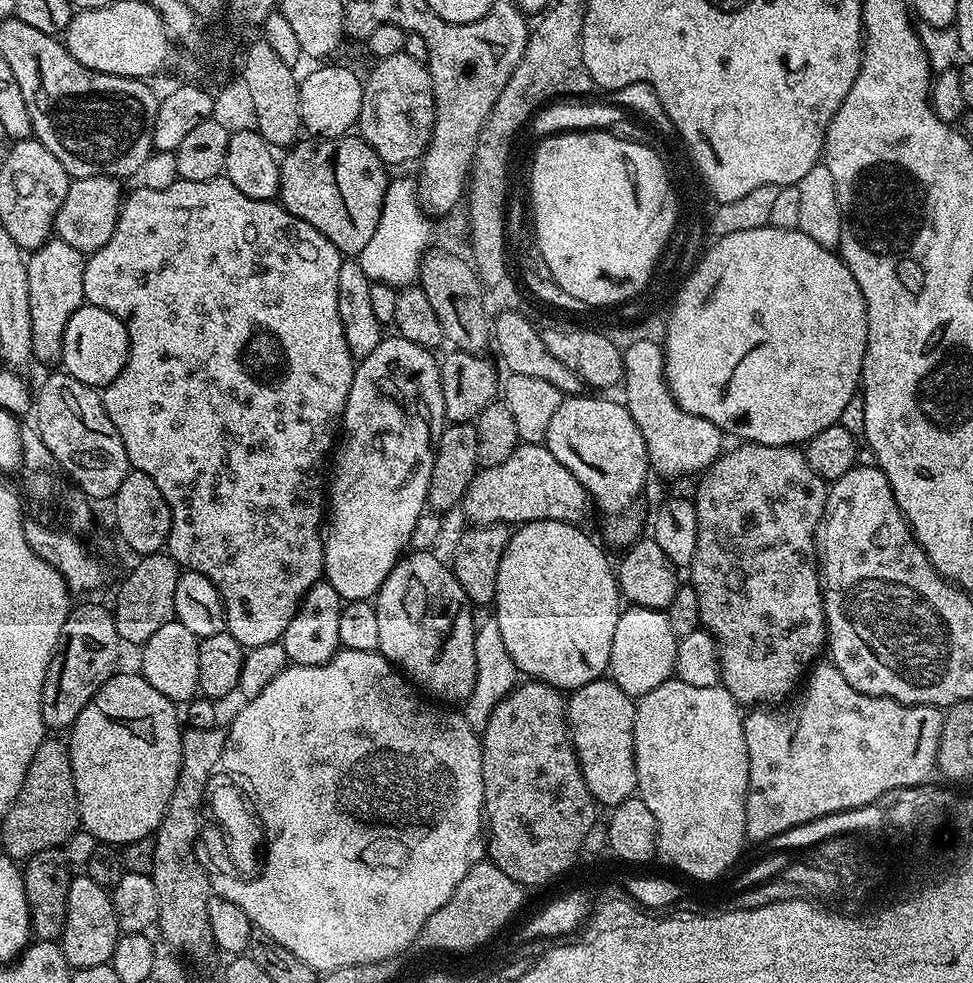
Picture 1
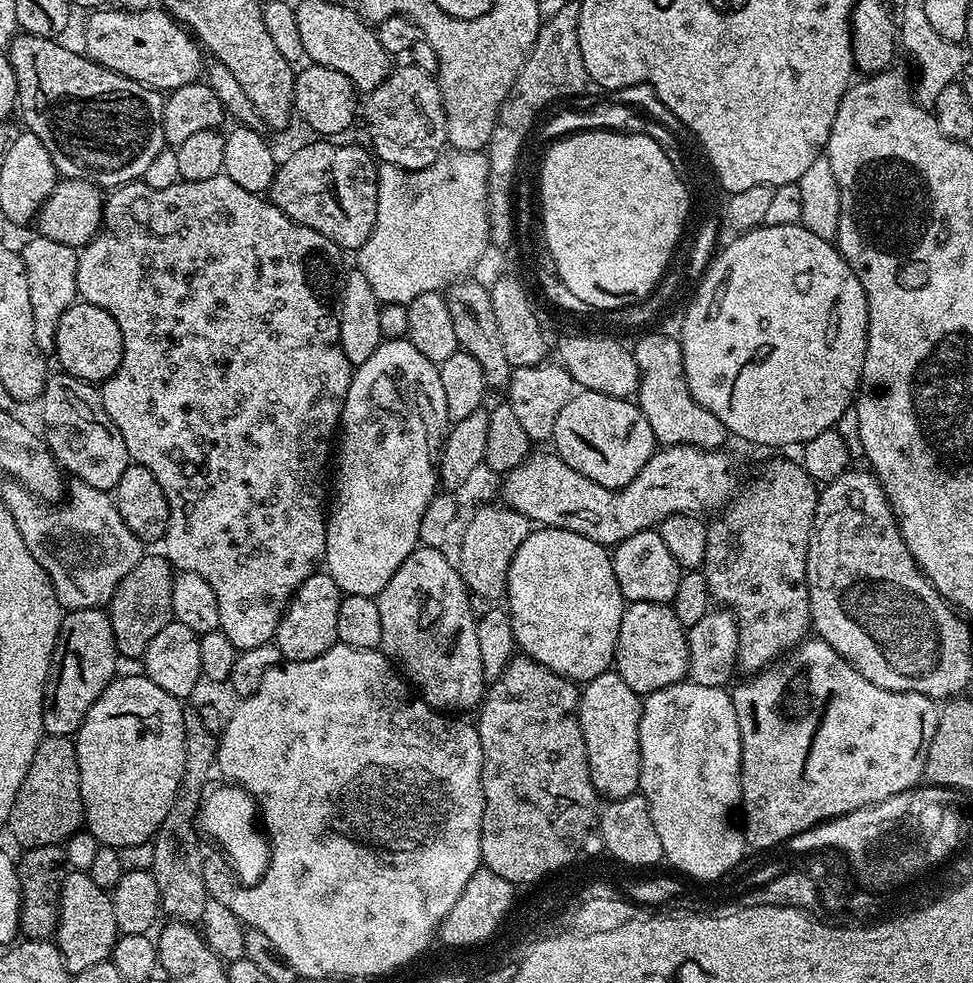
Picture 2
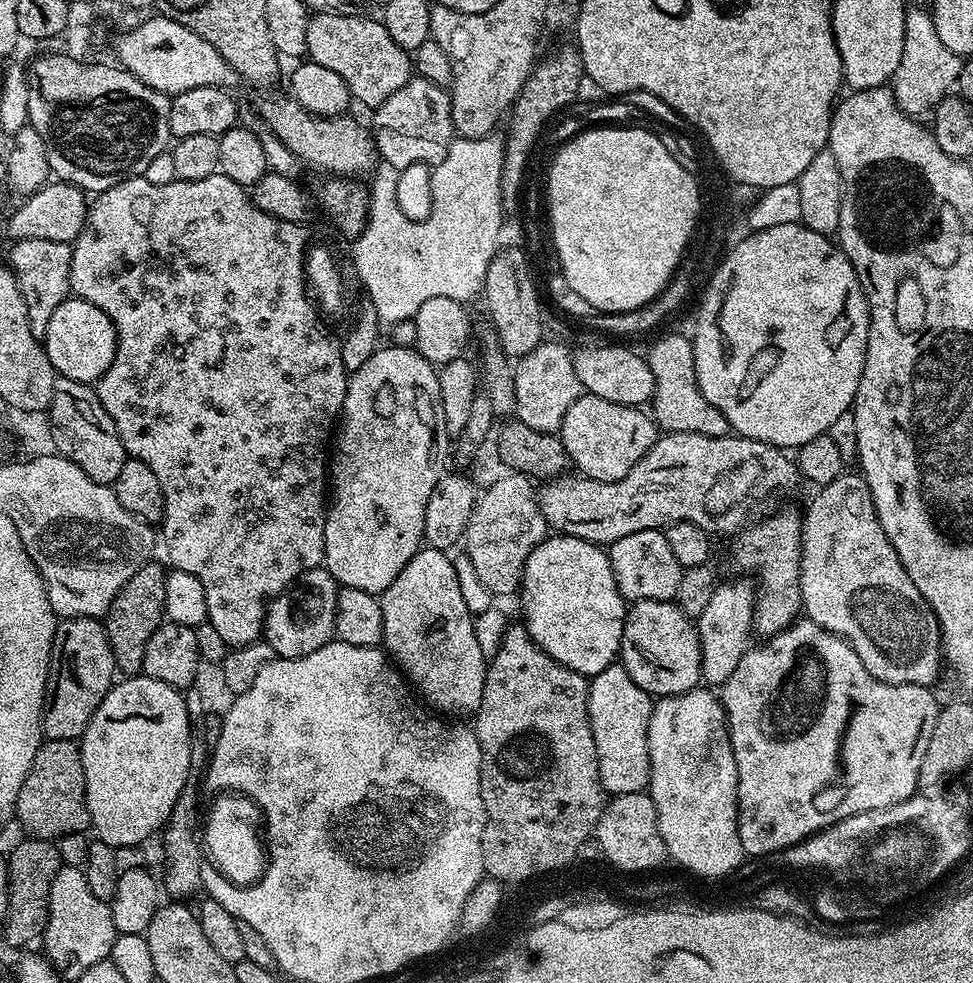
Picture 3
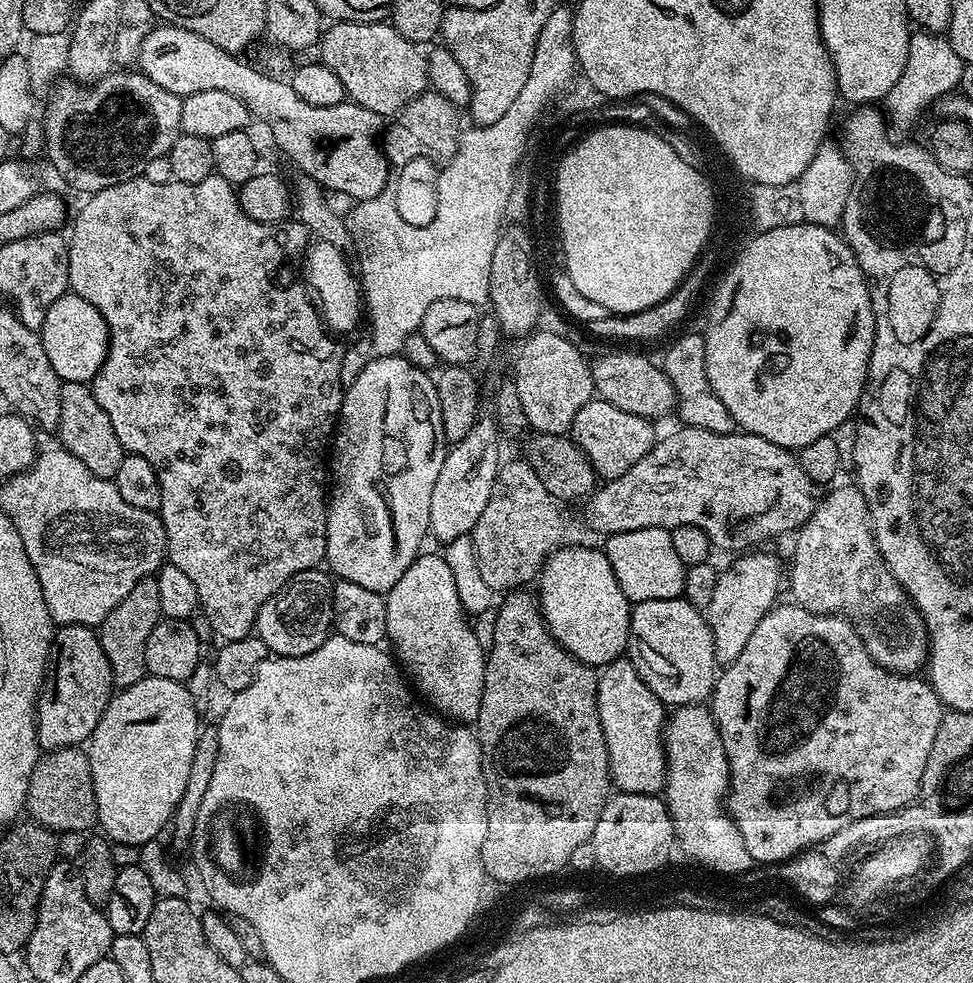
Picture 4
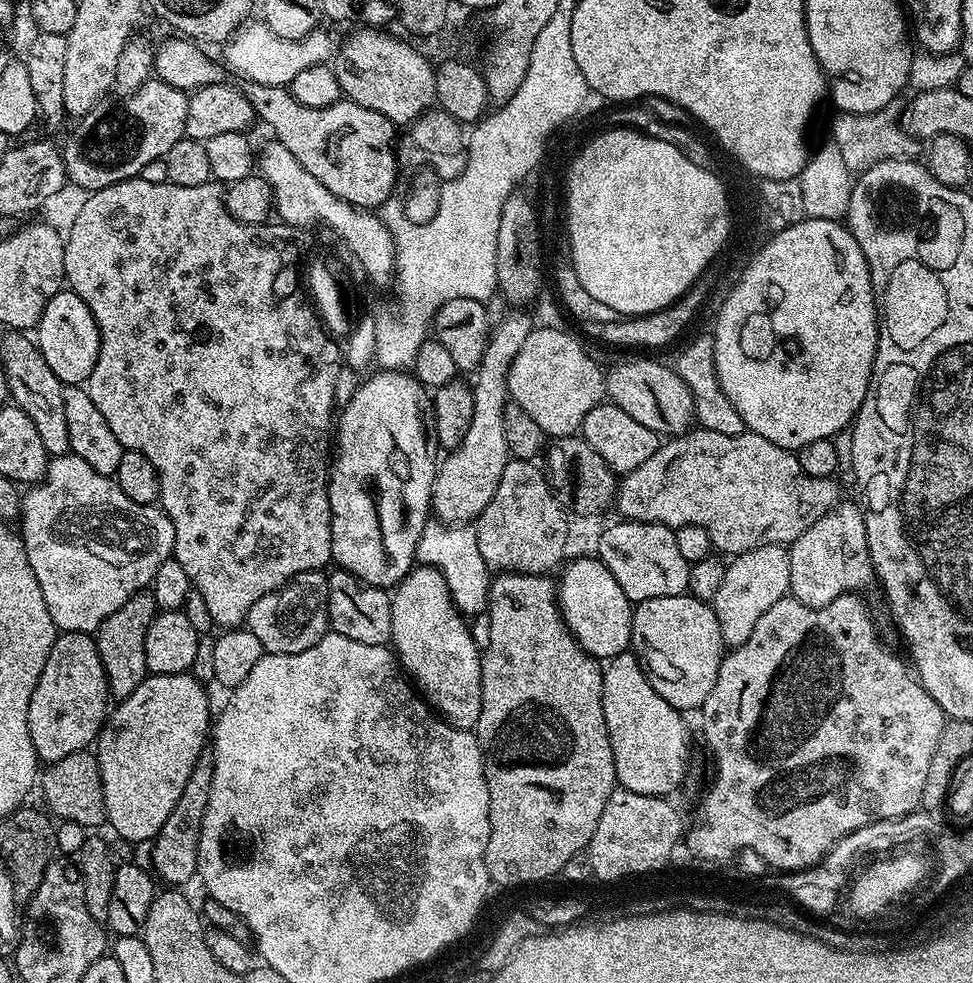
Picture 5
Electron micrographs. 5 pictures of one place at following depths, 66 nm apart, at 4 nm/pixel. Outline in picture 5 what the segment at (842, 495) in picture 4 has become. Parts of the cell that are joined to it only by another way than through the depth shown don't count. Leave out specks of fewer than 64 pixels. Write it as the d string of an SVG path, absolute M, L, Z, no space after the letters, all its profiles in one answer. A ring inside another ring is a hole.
M841 502L831 508L825 516L818 518L810 530L806 530L797 540L793 540L788 548L790 558L790 596L811 608L826 606L834 598L845 594L856 594L868 583L873 583L874 573L872 559L866 542L866 526L861 505Z

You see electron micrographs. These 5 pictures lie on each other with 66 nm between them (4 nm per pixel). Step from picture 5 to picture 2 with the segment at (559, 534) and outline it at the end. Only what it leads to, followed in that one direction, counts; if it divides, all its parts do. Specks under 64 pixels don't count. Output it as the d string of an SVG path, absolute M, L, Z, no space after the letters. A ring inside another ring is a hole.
M481 506L466 526L466 532L462 537L458 567L460 576L464 579L464 585L469 593L477 601L492 600L488 602L500 602L505 599L508 591L508 571L514 554L518 554L518 546L526 542L528 533L533 531L532 521L518 514L513 508L499 506L500 508L488 508Z

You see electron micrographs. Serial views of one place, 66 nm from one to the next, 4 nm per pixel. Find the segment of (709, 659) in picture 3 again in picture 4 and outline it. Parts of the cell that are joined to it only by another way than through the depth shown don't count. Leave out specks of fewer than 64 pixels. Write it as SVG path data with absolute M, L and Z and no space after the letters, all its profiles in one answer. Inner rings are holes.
M752 550L747 554L737 555L733 559L736 561L728 569L720 572L718 586L714 586L714 595L710 598L706 615L717 665L730 665L734 662L734 658L738 658L738 654L742 654L746 642L750 642L750 637L758 627L758 622L762 622L764 615L771 612L781 599L779 598L780 580L782 584L780 560L768 552L760 551L764 550Z

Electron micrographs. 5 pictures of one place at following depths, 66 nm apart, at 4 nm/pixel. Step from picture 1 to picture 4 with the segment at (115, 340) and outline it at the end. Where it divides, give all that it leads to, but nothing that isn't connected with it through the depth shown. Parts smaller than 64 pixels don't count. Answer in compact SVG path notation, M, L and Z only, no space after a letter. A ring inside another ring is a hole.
M71 290L65 292L62 298L58 298L58 302L54 302L54 306L50 306L50 310L46 310L46 322L42 322L39 333L46 358L50 358L50 366L54 366L54 374L58 374L61 382L88 384L96 377L108 353L108 327L102 314L98 314L98 310L94 310L94 306L86 302L86 298L77 296Z

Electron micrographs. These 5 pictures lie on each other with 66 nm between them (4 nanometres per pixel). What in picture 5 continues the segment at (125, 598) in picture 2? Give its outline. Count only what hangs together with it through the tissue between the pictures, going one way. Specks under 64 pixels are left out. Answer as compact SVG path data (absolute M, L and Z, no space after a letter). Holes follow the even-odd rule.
M151 591L136 592L106 622L102 622L94 633L98 646L98 654L102 658L102 666L108 683L108 695L113 701L125 700L150 674L146 666L146 630L150 630L150 622L155 618L158 609L156 599Z

